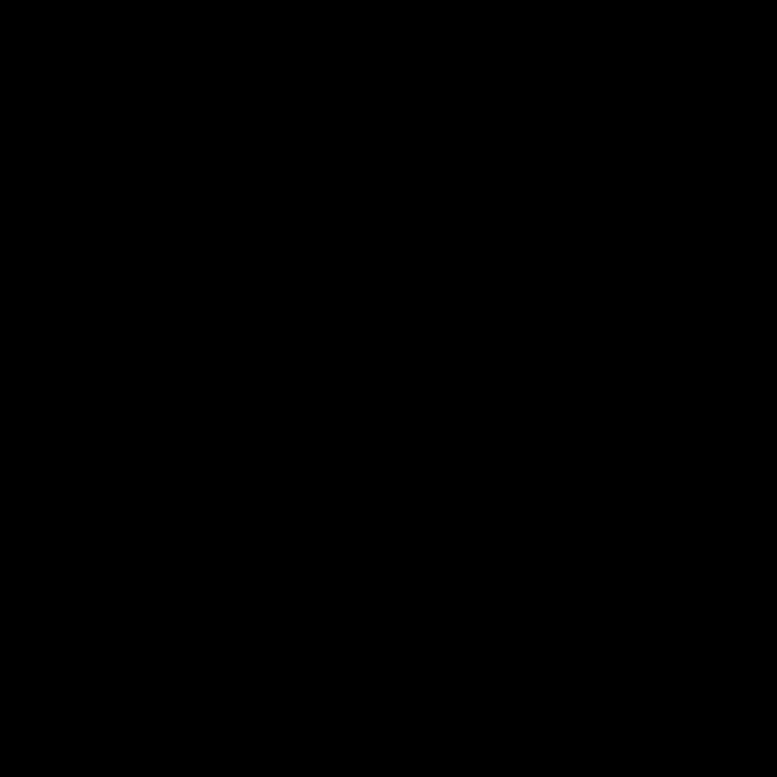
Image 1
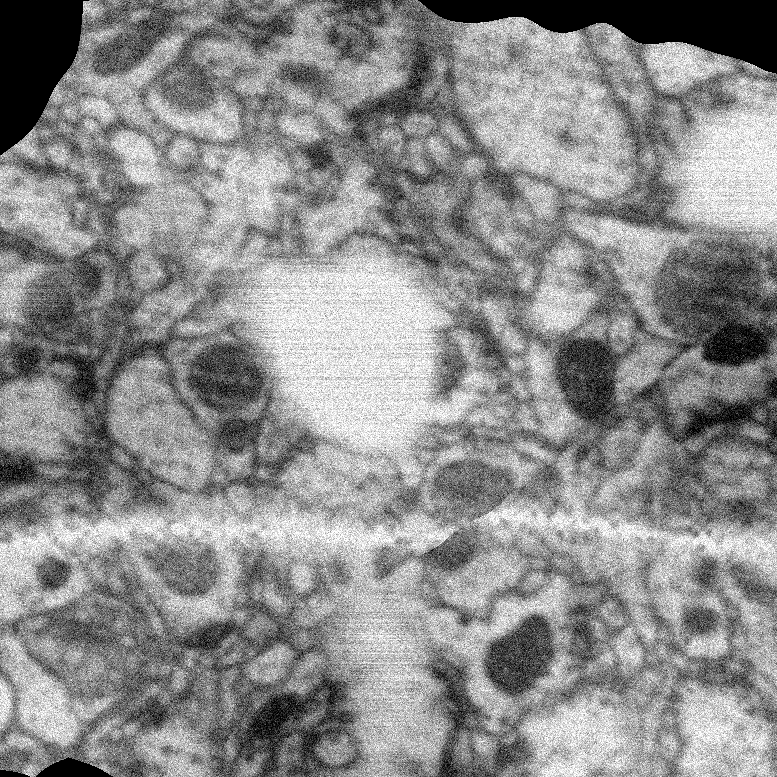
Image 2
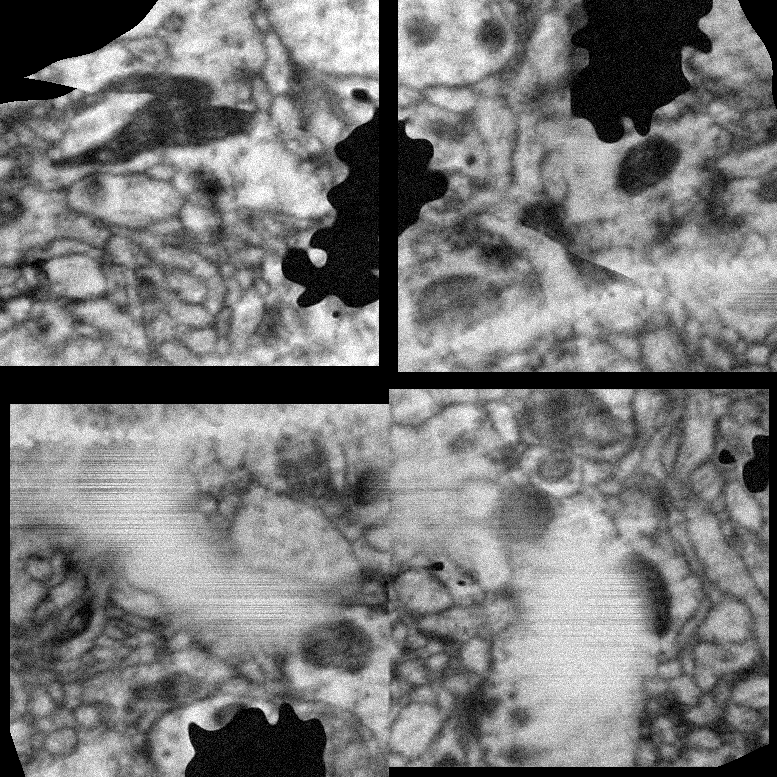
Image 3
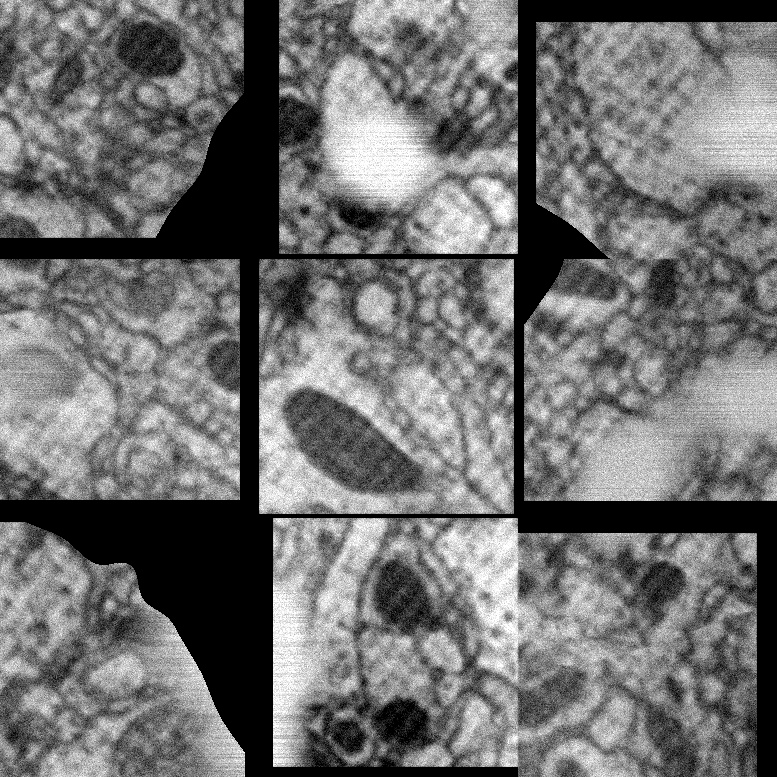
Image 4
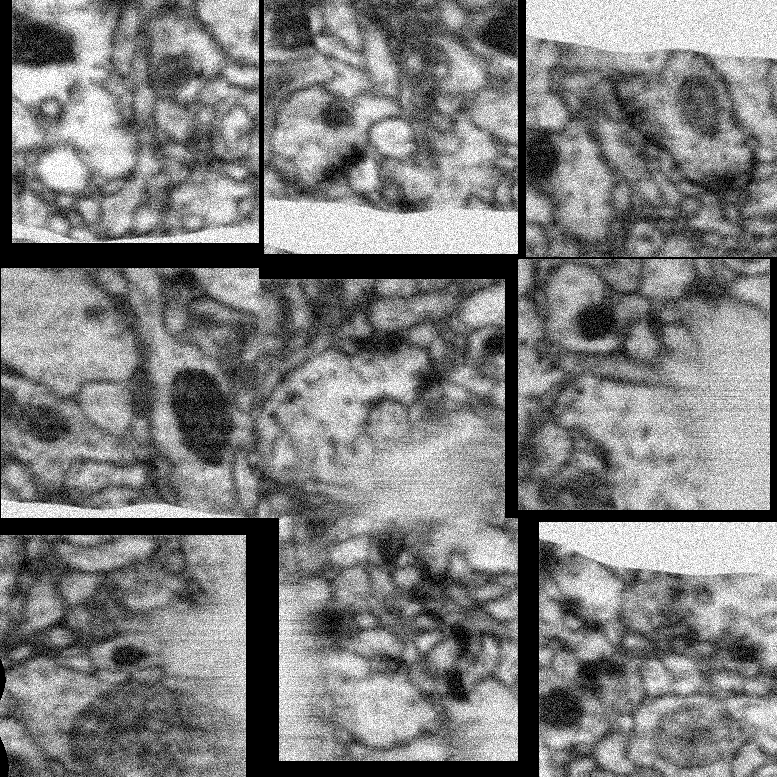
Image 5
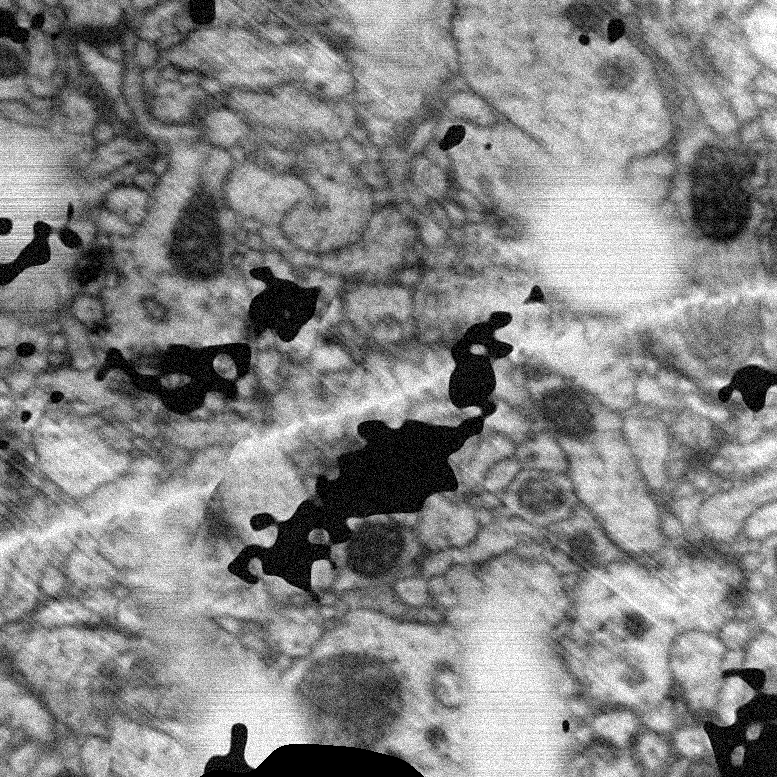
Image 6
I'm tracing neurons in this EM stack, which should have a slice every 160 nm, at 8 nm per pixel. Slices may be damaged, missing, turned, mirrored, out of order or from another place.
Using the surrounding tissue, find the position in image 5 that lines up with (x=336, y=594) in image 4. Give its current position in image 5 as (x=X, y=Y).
(x=298, y=396)

